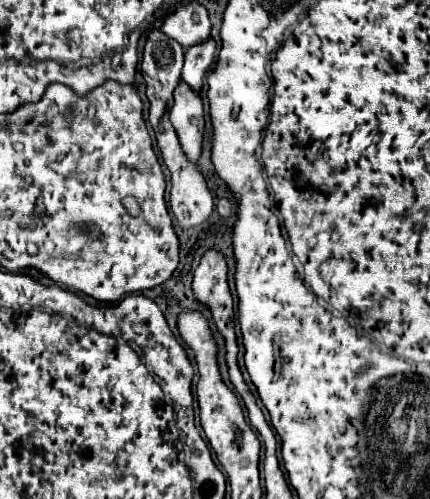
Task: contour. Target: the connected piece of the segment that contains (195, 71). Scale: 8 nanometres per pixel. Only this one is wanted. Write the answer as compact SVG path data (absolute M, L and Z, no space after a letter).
M208 37L204 43L198 43L196 47L190 47L184 53L184 67L182 67L182 79L196 91L202 89L206 73L214 65L214 53L216 43L212 37Z

